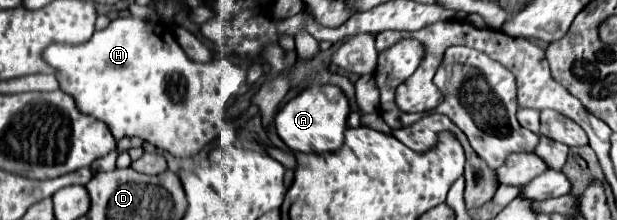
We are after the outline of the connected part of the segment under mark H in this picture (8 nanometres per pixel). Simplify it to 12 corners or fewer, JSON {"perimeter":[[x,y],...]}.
{"perimeter":[[117,18],[43,58],[117,140],[171,156],[217,136],[203,66]]}

